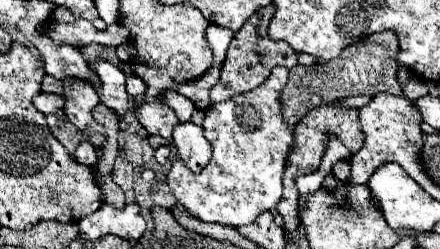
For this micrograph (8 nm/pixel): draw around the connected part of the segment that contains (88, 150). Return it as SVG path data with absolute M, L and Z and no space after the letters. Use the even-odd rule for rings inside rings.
M84 138L84 140L80 142L80 146L76 148L74 156L76 156L76 162L86 164L86 166L94 166L94 162L98 160L98 158L96 158L96 146L94 146L88 138Z

